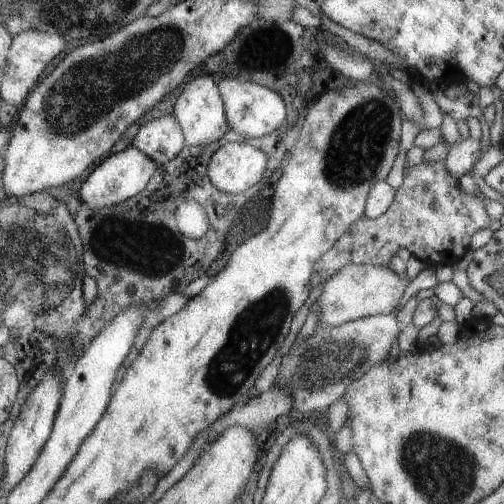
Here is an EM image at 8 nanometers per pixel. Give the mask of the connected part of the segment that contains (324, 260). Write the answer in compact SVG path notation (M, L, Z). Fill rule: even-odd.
M445 160L420 162L417 166L406 163L405 177L396 190L390 208L376 220L362 215L335 246L316 260L315 268L322 282L332 278L347 264L386 266L399 253L400 248L408 249L413 256L426 263L434 260L434 252L444 254L446 262L458 262L480 228L490 226L486 214L486 202L480 196L471 196L460 191L459 179L446 172Z

